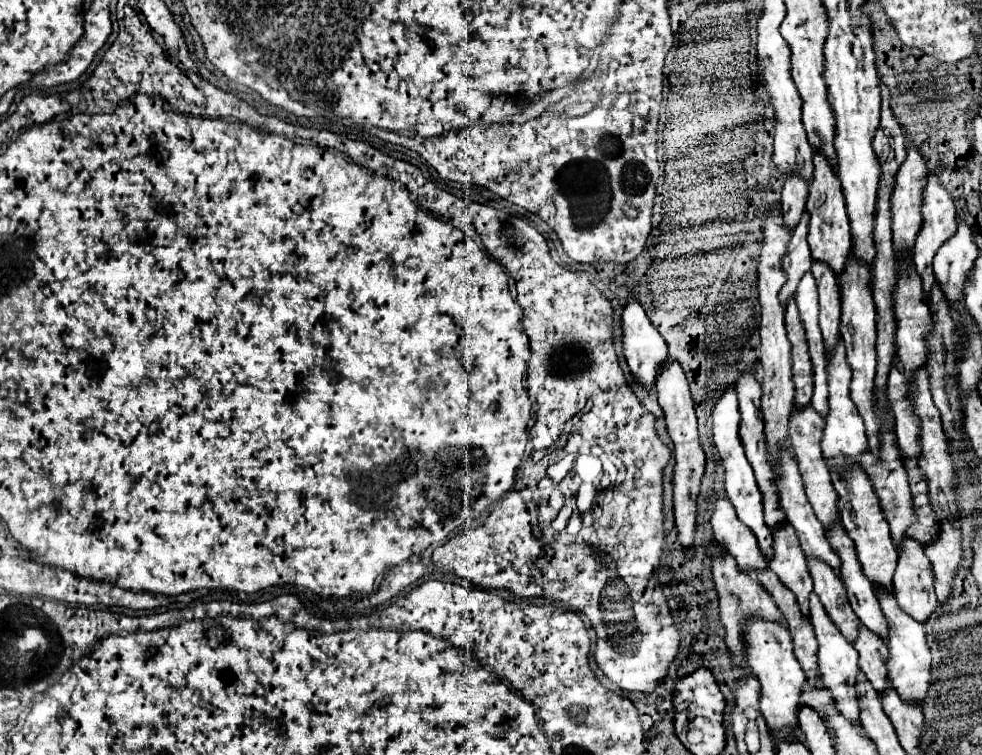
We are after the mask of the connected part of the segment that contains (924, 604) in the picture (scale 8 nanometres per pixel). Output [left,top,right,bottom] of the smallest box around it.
[892,537,938,621]

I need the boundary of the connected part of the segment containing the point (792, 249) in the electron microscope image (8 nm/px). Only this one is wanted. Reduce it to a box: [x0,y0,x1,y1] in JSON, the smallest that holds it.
[780,211,812,305]

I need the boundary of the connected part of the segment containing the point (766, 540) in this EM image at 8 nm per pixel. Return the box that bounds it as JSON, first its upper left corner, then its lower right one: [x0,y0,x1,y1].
[712,387,772,557]

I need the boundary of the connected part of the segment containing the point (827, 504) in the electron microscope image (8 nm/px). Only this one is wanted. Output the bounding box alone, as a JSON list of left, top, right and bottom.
[788,405,838,527]

